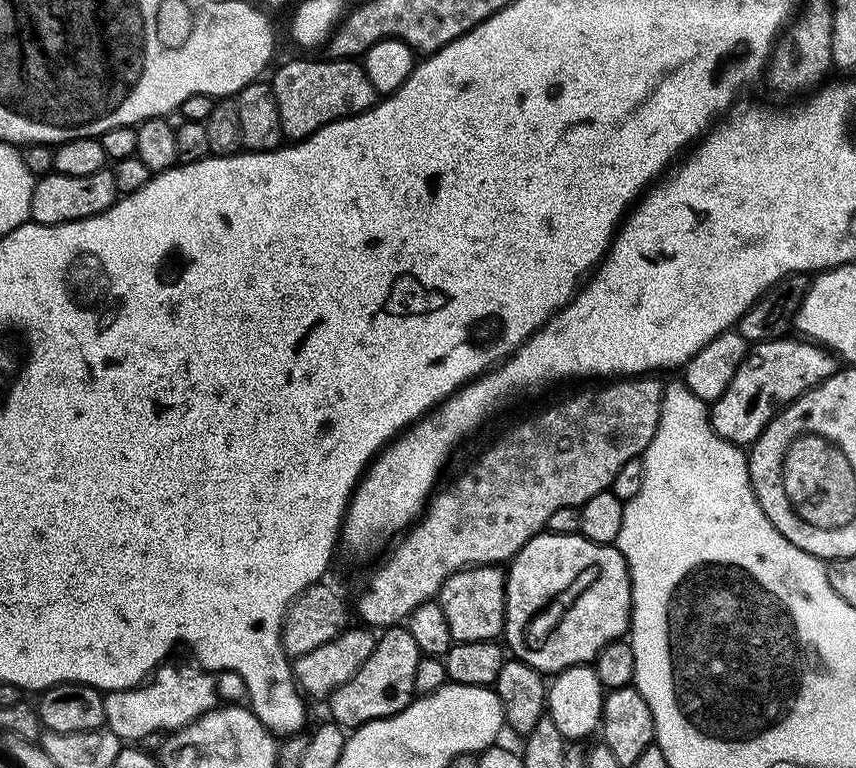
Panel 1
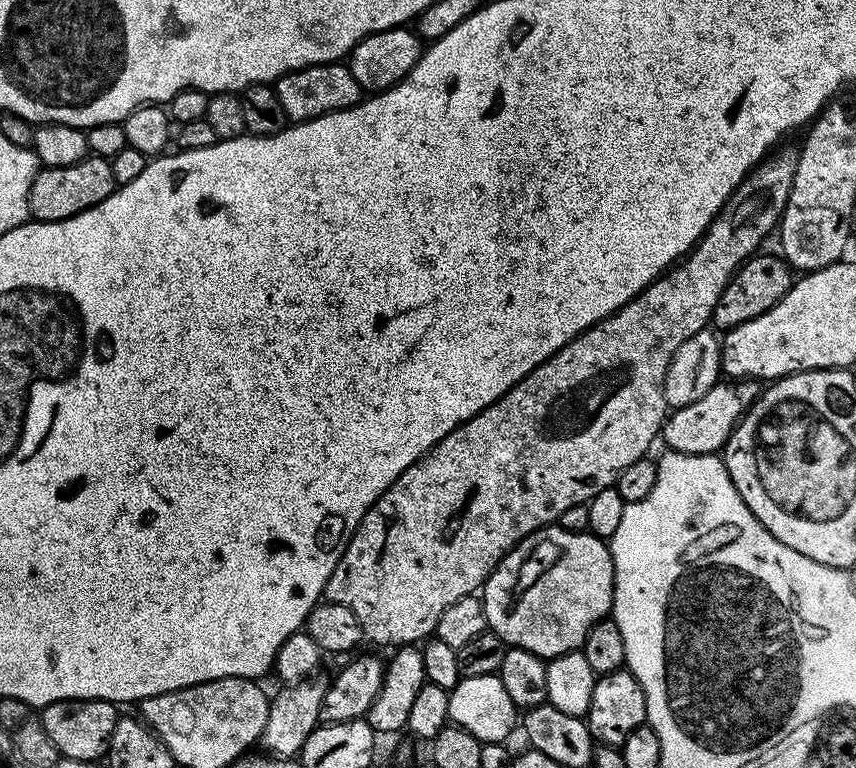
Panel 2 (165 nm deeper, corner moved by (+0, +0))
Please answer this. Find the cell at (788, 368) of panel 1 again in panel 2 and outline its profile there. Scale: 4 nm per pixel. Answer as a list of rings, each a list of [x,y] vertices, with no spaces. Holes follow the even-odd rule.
[[[751,378],[716,384],[710,390],[706,390],[706,394],[698,398],[698,402],[690,402],[690,406],[675,409],[665,419],[662,440],[668,443],[667,447],[673,452],[691,456],[710,456],[719,453],[730,438],[732,429],[744,417],[761,391],[761,385]]]

